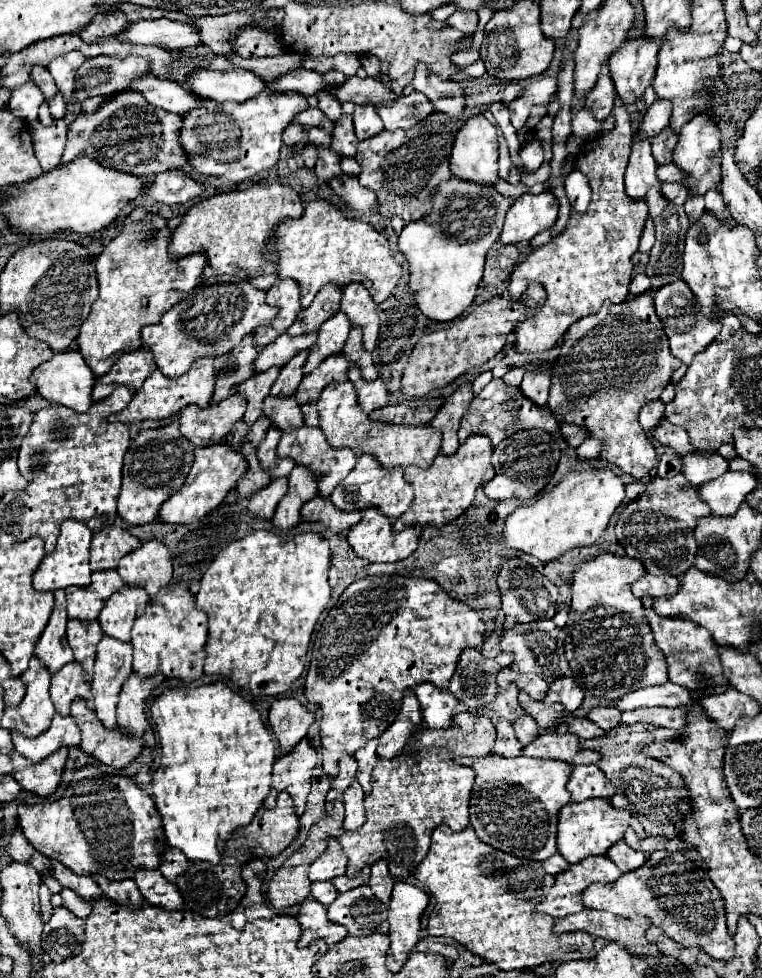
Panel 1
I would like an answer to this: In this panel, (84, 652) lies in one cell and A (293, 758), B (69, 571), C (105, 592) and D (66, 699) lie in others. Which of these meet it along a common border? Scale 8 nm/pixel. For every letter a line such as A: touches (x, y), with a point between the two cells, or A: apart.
A: apart
B: apart
C: touches (82, 620)
D: touches (82, 670)

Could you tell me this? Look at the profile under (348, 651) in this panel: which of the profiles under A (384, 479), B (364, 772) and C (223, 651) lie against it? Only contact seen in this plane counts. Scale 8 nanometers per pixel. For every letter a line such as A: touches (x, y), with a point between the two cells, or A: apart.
A: apart
B: touches (365, 744)
C: touches (307, 658)

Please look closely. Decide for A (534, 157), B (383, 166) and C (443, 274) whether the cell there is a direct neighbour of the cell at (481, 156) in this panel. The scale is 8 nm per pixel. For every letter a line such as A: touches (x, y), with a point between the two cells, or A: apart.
A: apart
B: touches (451, 149)
C: touches (472, 182)

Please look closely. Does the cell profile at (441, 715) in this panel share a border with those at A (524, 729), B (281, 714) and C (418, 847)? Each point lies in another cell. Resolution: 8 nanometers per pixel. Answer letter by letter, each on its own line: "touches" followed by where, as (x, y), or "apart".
A: apart
B: apart
C: touches (436, 728)

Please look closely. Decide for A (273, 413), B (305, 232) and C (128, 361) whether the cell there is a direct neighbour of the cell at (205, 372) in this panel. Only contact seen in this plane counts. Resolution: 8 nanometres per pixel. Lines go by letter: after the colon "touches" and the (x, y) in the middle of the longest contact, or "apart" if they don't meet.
A: apart
B: apart
C: touches (145, 380)

